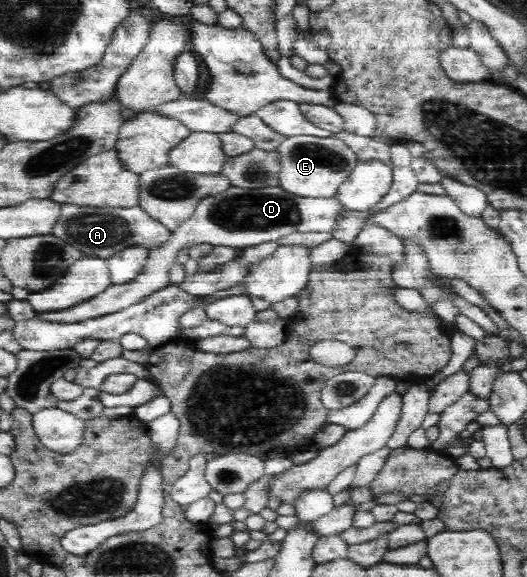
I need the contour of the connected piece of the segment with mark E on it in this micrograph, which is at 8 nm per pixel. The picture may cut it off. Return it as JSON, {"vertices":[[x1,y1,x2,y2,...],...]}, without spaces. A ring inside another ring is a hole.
{"vertices":[[333,134,332,137,288,136,277,149,282,164,280,187,299,196,333,197,339,185,349,178,360,161,355,151,338,134]]}

